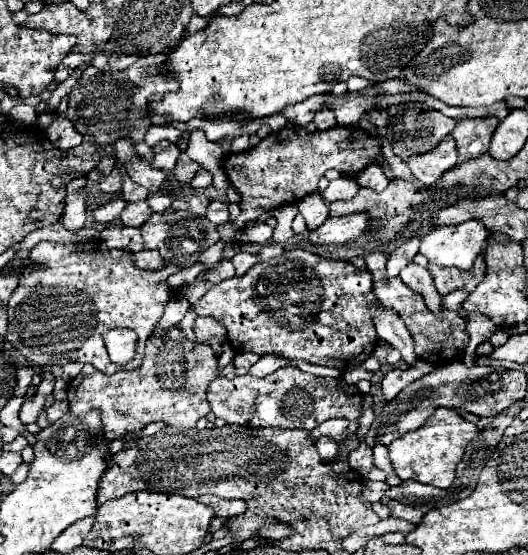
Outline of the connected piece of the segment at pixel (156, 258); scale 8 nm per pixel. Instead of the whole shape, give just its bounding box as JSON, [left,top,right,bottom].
[134,250,162,270]

